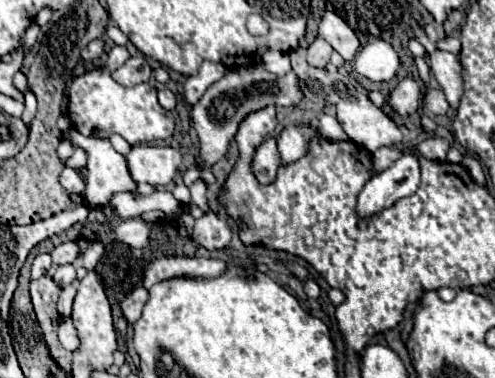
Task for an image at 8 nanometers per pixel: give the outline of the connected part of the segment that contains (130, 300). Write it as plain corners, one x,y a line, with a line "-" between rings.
144,287
134,289
134,291
122,301
122,313
124,313
124,317
128,319
128,323
134,323
134,321
140,319
142,307
144,307
146,301
148,301
148,289
144,289

